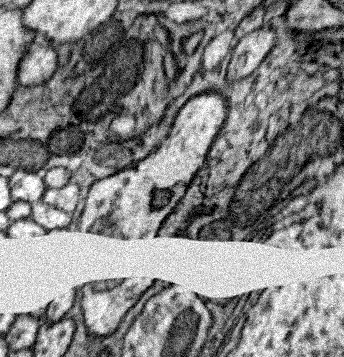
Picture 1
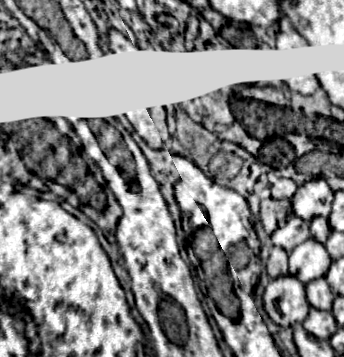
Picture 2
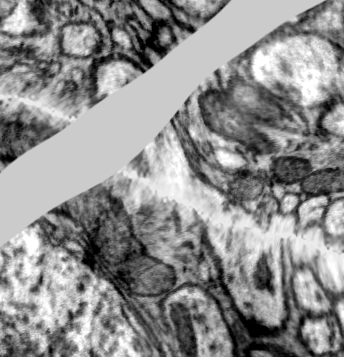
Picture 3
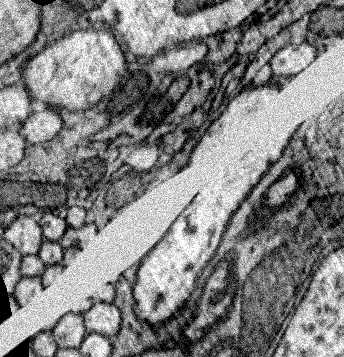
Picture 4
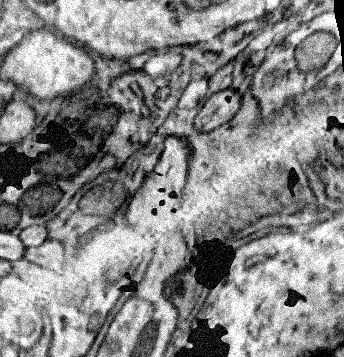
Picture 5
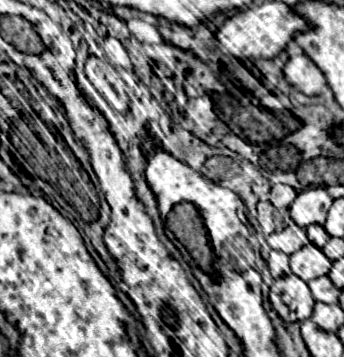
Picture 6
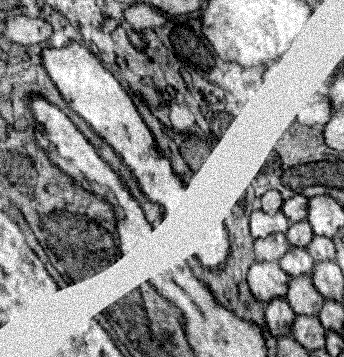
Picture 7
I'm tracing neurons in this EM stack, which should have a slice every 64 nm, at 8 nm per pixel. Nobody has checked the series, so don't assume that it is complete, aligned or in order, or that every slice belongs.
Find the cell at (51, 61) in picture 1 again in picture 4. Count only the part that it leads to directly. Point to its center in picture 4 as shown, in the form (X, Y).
(41, 127)

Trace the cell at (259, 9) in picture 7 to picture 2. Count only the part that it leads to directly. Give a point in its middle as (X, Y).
(253, 1)

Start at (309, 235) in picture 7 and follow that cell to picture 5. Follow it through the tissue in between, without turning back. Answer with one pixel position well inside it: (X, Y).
(1, 267)

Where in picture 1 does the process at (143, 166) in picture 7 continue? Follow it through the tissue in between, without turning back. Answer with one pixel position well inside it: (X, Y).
(118, 224)

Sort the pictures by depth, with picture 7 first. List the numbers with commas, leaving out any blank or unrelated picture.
7, 4, 3, 1, 5, 6, 2

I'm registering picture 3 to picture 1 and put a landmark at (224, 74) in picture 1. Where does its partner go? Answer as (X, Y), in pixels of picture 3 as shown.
(110, 51)

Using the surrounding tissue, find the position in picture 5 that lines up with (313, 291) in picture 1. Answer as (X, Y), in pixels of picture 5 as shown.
(268, 306)

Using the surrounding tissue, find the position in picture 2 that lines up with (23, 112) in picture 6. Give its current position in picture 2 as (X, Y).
(36, 124)

